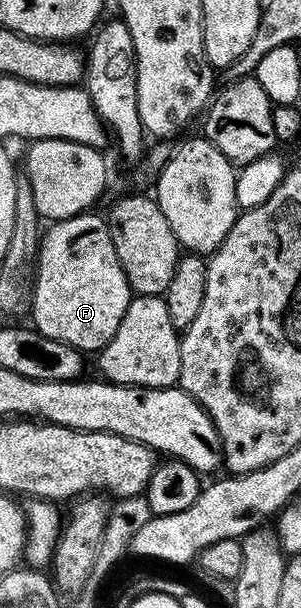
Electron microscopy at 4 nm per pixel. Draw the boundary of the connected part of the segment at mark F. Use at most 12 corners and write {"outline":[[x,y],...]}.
{"outline":[[97,211],[40,234],[32,328],[85,355],[135,294]]}

